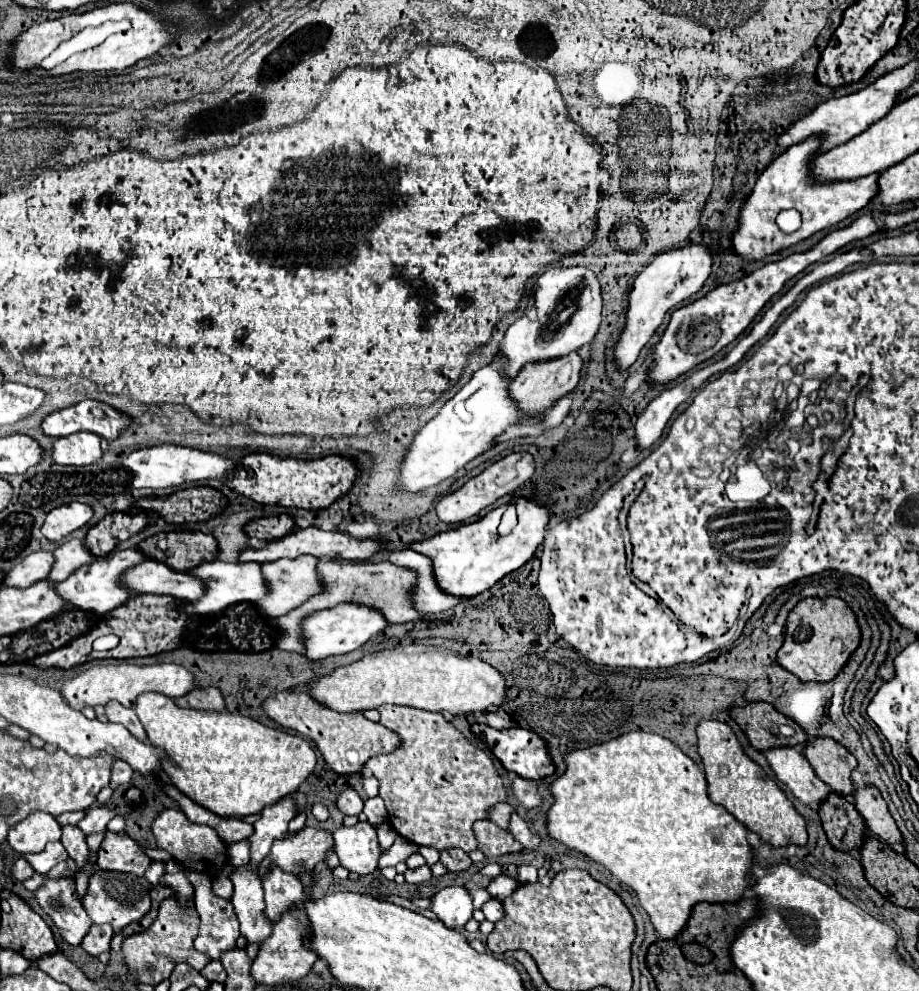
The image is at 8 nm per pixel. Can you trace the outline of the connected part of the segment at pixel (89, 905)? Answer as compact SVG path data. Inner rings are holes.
M99 869L89 877L87 895L81 897L81 903L93 923L97 923L97 925L109 923L115 931L121 931L129 923L141 921L141 917L149 911L149 907L151 907L149 891L151 891L151 883L145 877Z

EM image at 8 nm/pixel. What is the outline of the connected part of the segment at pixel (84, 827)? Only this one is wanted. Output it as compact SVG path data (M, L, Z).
M91 807L87 809L85 819L81 819L77 823L77 827L85 833L85 835L93 835L93 833L105 833L105 825L115 817L113 811L105 809L105 807Z

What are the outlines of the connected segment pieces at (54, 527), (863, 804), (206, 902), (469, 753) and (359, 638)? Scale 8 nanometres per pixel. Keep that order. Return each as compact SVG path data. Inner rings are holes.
M67 503L57 509L53 509L45 523L43 523L43 535L49 541L61 541L79 527L87 525L93 517L93 509L85 503Z
M875 785L855 787L853 801L855 801L859 815L865 819L865 825L871 831L871 835L885 841L887 845L901 843L901 833L887 809L887 803L883 801Z
M186 870L185 873L187 879L191 881L193 889L195 889L195 909L199 913L199 917L201 917L201 927L199 927L199 935L195 939L195 949L199 953L205 953L211 959L219 961L225 951L235 949L235 941L239 937L239 919L235 917L235 911L231 909L231 901L213 895L213 891L211 891L211 877L204 873L197 874L199 872L190 870Z
M381 705L377 707L381 713L379 723L393 733L399 735L401 745L387 753L369 759L363 765L363 773L371 773L379 781L379 797L385 801L389 823L391 827L403 835L405 839L417 843L417 845L429 845L435 849L451 849L459 847L467 853L477 847L475 835L471 825L477 819L487 817L487 809L499 801L507 799L507 791L503 785L503 779L499 777L491 757L483 753L479 747L471 745L459 729L455 729L441 713L431 713L423 709L413 707L399 707L399 705Z
M339 603L337 607L313 613L303 621L303 635L305 635L305 647L307 647L305 655L311 659L345 655L349 651L359 649L367 639L381 633L385 627L387 627L387 619L379 609L365 603Z

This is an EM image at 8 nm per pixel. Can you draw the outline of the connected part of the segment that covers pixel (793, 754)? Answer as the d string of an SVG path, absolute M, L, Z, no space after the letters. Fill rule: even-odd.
M775 747L763 751L769 767L779 781L805 805L815 805L831 793L831 789L813 773L803 753L795 747Z

